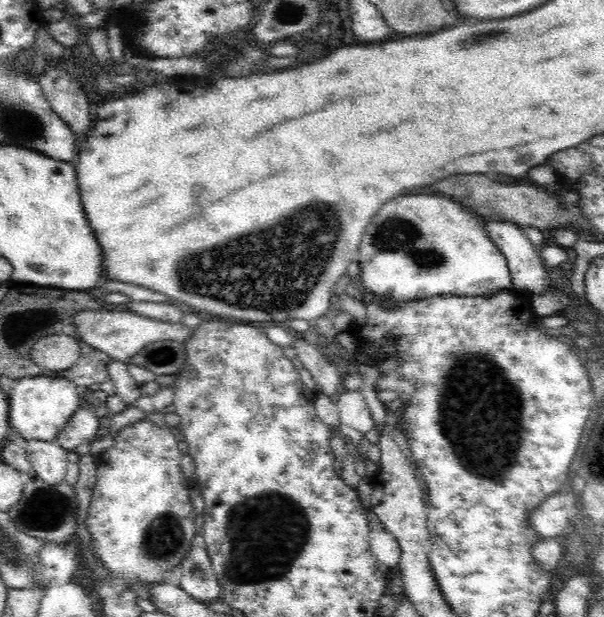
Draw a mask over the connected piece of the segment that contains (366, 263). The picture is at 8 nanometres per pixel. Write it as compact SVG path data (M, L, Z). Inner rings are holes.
M430 194L396 196L388 200L366 228L356 260L361 268L357 284L368 288L376 299L393 299L399 303L440 295L484 296L510 290L513 283L507 260L497 244L492 242L484 222L477 215L466 212L460 204Z

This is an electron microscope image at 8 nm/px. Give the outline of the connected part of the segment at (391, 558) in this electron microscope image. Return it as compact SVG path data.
M375 517L370 522L369 547L378 562L385 564L389 572L398 568L401 557L401 548L396 537L383 528L383 525Z

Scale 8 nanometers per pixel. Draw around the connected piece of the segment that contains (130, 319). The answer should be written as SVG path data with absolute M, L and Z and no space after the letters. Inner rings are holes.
M107 307L100 310L84 310L74 316L74 328L77 338L82 339L86 344L104 351L120 362L128 362L128 358L148 344L160 340L175 340L184 343L188 336L192 336L192 329L180 322L167 323L146 318L130 310L118 310L118 308Z

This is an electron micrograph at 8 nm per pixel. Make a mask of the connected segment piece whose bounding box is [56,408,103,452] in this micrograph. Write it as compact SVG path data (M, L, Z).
M78 408L68 424L58 433L56 442L66 451L74 451L77 446L92 441L98 428L103 424L89 409Z

